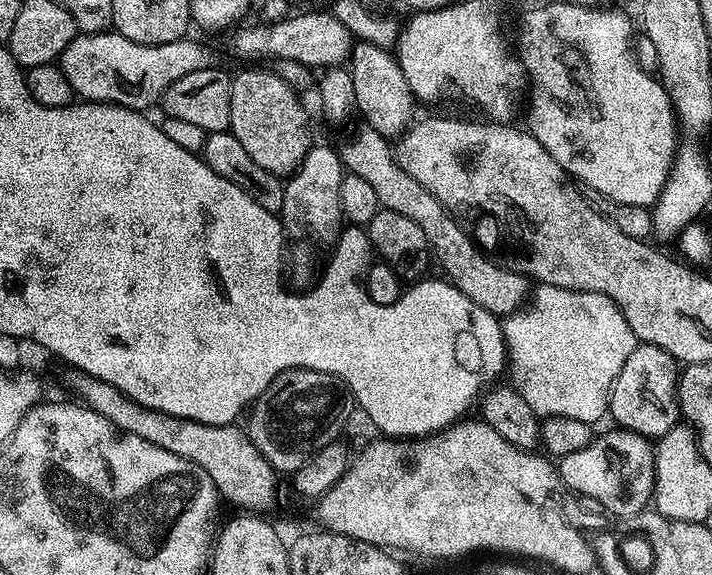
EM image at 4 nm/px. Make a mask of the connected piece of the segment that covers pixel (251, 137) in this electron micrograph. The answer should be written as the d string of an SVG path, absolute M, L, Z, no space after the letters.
M260 66L245 68L248 68L245 72L232 76L230 130L262 170L287 178L299 168L308 153L310 113L300 104L297 89L284 81L283 75L263 72Z

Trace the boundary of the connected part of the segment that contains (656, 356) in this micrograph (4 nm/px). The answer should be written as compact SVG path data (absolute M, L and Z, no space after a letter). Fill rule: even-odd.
M637 343L614 382L612 396L608 399L608 412L620 423L617 425L623 431L658 438L678 422L677 383L678 361L658 346Z

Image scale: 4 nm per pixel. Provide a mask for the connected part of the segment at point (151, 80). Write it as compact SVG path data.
M105 30L102 32L86 32L78 34L66 46L66 50L59 58L62 74L66 74L66 82L70 82L73 93L81 101L93 104L117 104L123 108L134 108L137 110L148 110L152 103L163 97L164 91L178 78L186 74L194 74L194 70L202 70L213 63L212 56L193 38L175 40L165 44L139 44L130 42L120 32Z

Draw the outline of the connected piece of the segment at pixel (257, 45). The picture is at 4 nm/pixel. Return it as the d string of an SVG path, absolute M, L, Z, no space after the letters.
M324 10L324 12L304 12L301 16L292 14L285 19L277 20L275 23L256 22L254 24L253 28L237 27L235 29L237 32L232 36L232 52L236 56L248 60L244 62L260 62L263 56L273 56L274 59L281 60L281 62L293 60L309 70L323 70L343 65L352 54L354 43L352 33L346 26L342 26L342 22L338 22L338 18L328 10Z

